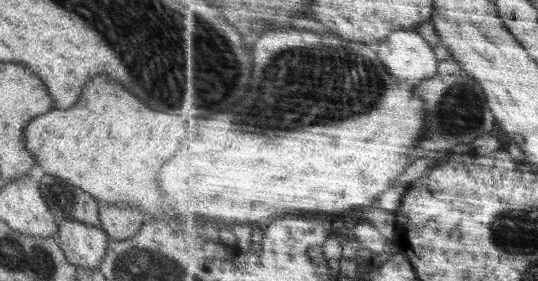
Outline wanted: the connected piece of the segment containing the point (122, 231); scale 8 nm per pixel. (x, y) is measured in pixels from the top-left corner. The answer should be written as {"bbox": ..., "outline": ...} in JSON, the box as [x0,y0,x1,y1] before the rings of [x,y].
{"bbox":[98,202,145,241],"outline":[[[98,202],[100,227],[109,239],[123,241],[131,239],[145,221],[144,211],[123,204],[107,205]]]}

